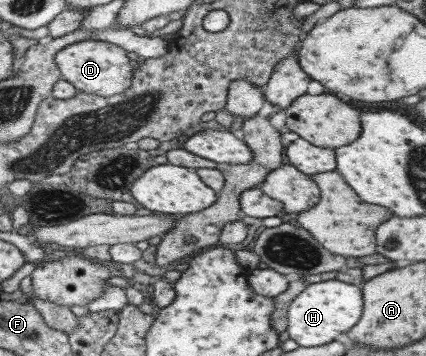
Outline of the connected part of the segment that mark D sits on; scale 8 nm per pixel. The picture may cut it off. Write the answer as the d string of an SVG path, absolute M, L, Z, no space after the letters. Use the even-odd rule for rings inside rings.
M86 39L71 43L54 54L53 63L61 75L61 79L54 82L51 90L51 97L54 99L69 99L76 92L110 97L125 91L132 83L134 64L121 47L105 41Z

